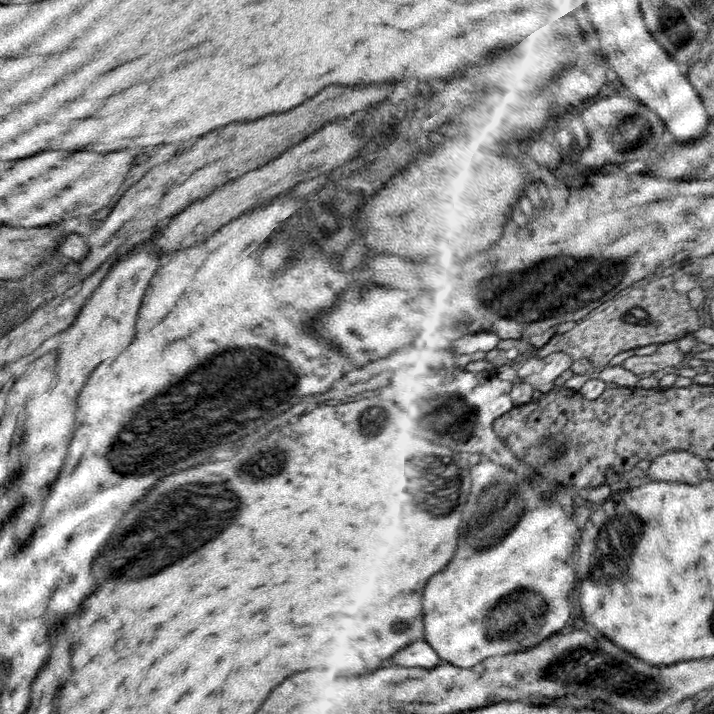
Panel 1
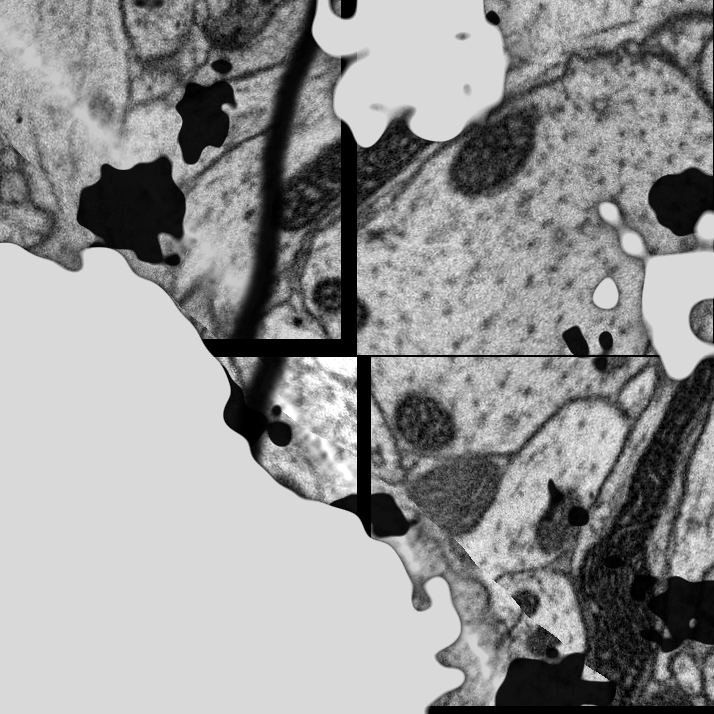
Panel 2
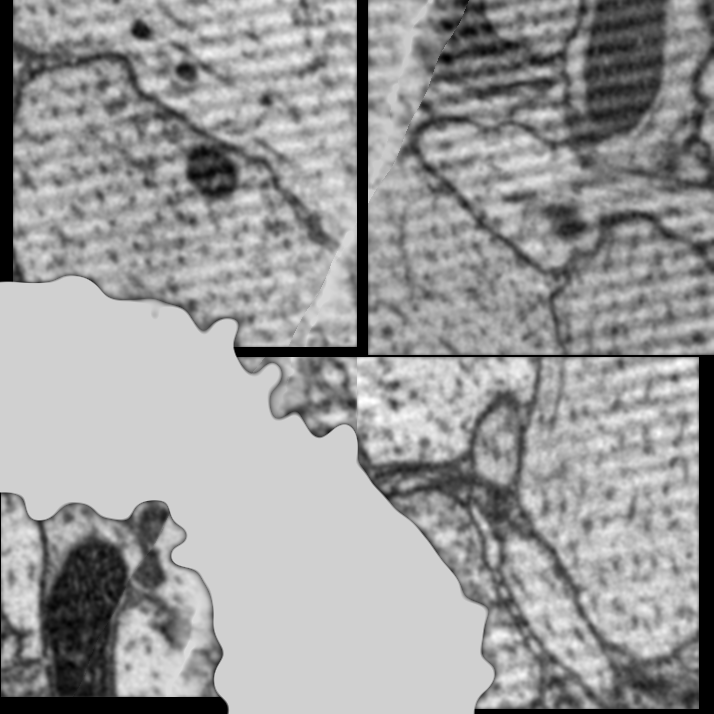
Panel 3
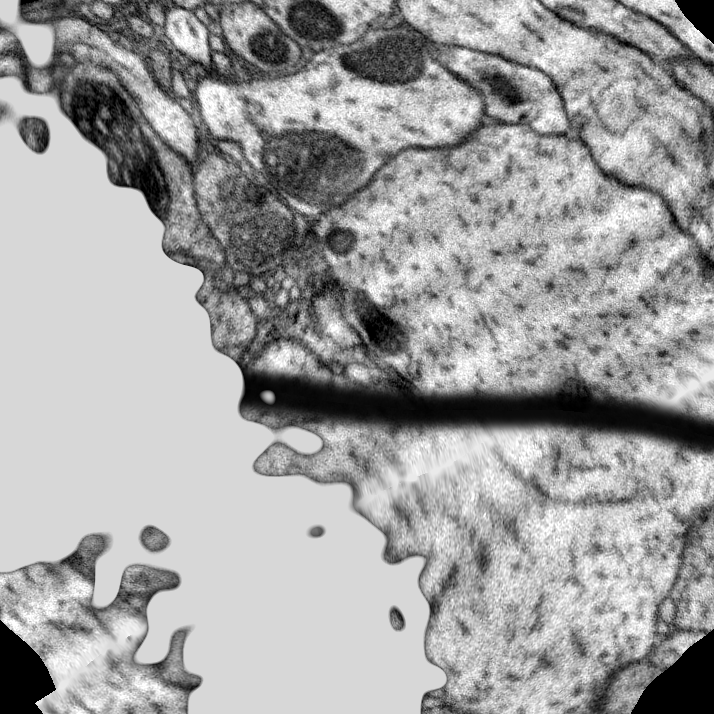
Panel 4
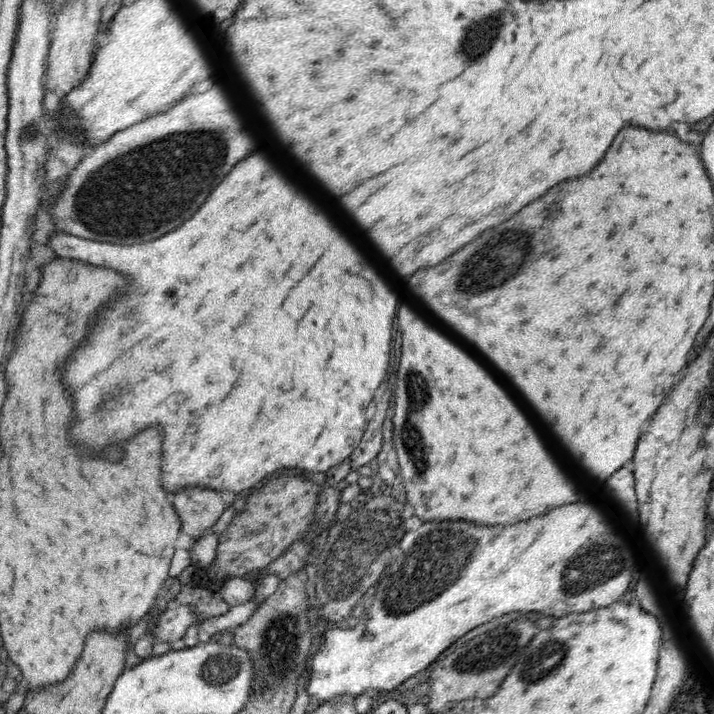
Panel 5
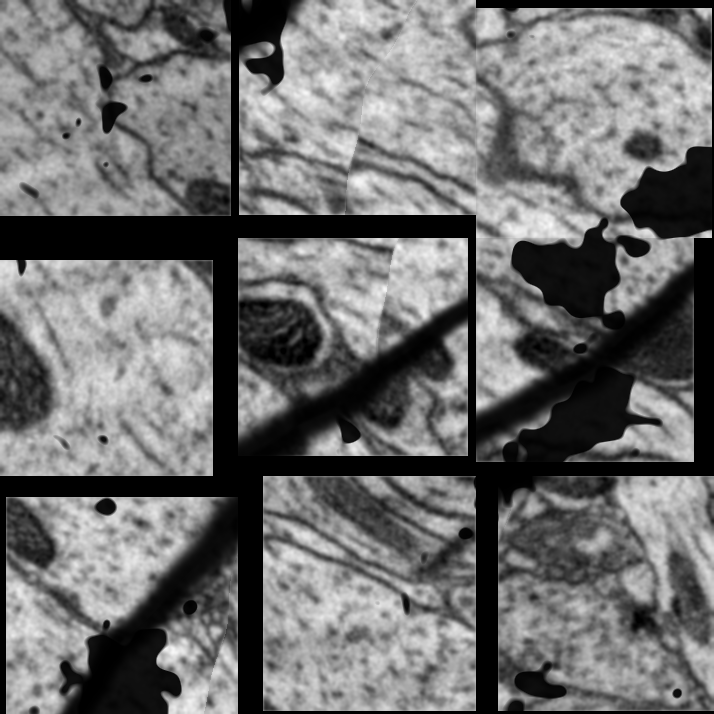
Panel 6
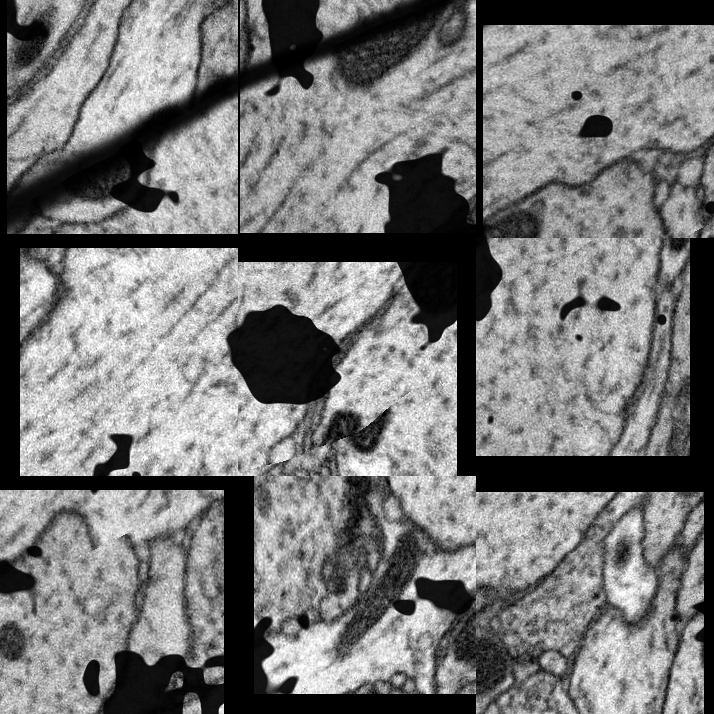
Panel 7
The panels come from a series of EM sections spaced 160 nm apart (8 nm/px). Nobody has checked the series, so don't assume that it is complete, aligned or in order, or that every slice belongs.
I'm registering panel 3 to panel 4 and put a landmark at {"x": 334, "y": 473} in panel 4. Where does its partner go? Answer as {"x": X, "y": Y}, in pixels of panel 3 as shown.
{"x": 485, "y": 274}

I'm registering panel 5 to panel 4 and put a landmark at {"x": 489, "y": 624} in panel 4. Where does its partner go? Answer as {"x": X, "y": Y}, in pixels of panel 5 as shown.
{"x": 330, "y": 106}

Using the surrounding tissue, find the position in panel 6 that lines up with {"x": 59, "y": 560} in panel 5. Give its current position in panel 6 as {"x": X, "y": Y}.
{"x": 594, "y": 133}

